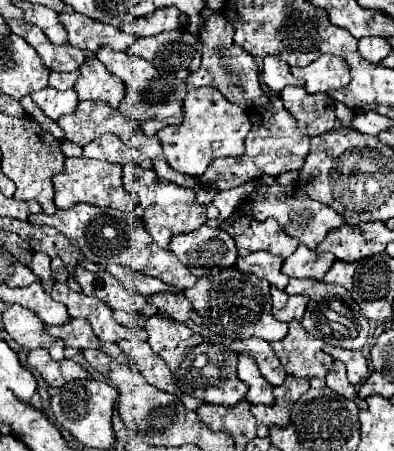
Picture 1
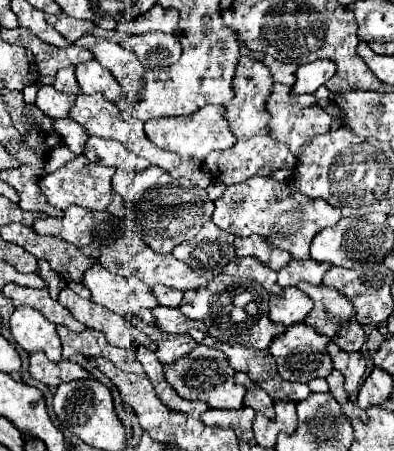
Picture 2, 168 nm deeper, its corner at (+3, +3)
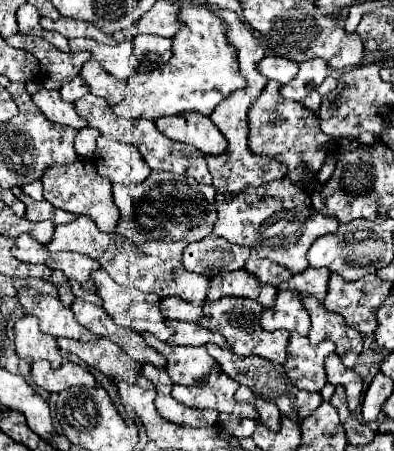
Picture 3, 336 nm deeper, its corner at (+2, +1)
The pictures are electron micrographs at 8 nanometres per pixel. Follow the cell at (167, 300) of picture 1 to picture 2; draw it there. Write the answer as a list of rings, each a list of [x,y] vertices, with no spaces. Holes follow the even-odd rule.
[[[156,307],[154,309],[154,317],[156,317],[156,323],[162,331],[166,333],[188,333],[190,329],[195,328],[207,333],[208,330],[202,321],[196,321],[186,319],[180,309],[170,309],[170,307]]]

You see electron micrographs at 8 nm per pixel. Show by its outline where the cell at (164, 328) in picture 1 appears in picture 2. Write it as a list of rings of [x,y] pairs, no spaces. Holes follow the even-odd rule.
[[[162,333],[160,335],[160,341],[158,341],[156,357],[164,365],[172,365],[182,355],[188,355],[194,347],[196,347],[196,341],[190,335],[170,335],[170,333]]]

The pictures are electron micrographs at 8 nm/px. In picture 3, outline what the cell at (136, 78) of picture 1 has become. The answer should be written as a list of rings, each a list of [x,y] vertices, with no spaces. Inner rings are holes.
[[[71,39],[71,51],[89,51],[101,67],[119,81],[127,81],[133,75],[133,45],[131,41],[121,41],[115,47],[97,43],[93,39]]]

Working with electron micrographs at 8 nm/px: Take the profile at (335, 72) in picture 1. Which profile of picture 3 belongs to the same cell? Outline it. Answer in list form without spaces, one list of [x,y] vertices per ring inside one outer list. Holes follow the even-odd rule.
[[[323,59],[305,61],[299,65],[297,77],[281,87],[281,95],[291,101],[301,101],[305,95],[315,91],[325,81],[327,75],[329,75],[329,65]]]

